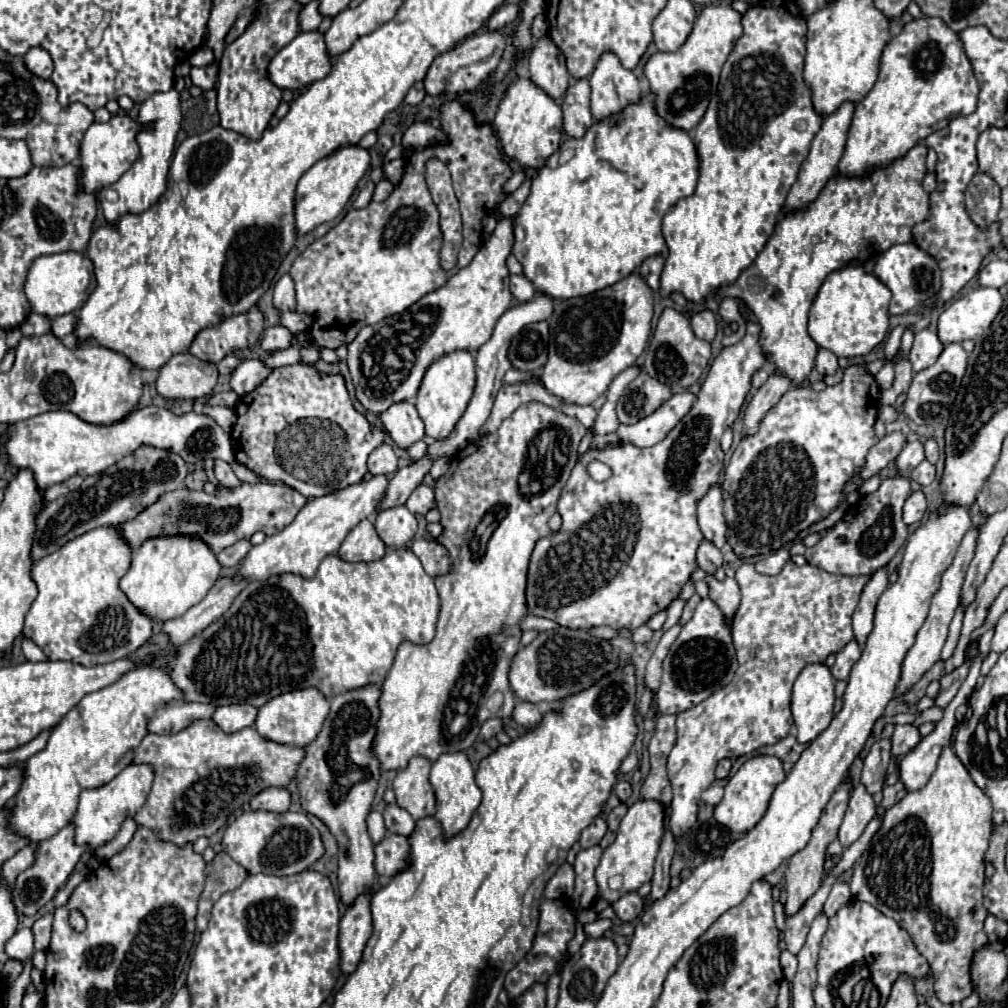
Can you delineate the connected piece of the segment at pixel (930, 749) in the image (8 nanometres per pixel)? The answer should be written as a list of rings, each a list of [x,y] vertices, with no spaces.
[[[990,628],[988,632],[984,632],[984,636],[982,636],[982,640],[980,640],[980,646],[978,646],[980,654],[978,654],[978,658],[974,660],[974,664],[970,666],[968,678],[966,678],[966,680],[964,680],[964,684],[960,686],[960,690],[958,690],[958,694],[956,694],[956,698],[946,706],[946,710],[944,710],[944,718],[942,718],[940,722],[936,722],[934,732],[932,732],[932,734],[928,734],[926,738],[922,738],[922,742],[920,742],[912,752],[908,752],[906,756],[902,756],[902,758],[900,758],[900,764],[898,764],[898,766],[900,766],[900,782],[904,784],[904,788],[906,788],[908,792],[914,792],[914,790],[920,790],[920,788],[924,788],[924,786],[926,786],[926,782],[930,780],[932,772],[936,770],[936,762],[938,762],[938,756],[940,756],[942,748],[944,748],[946,744],[950,744],[952,728],[956,726],[954,710],[956,710],[960,704],[968,702],[968,698],[970,698],[970,694],[972,694],[974,686],[976,686],[976,678],[978,678],[978,674],[980,674],[980,666],[982,666],[982,662],[986,660],[986,656],[990,654],[990,640],[992,640],[992,636],[994,636],[994,628]]]

